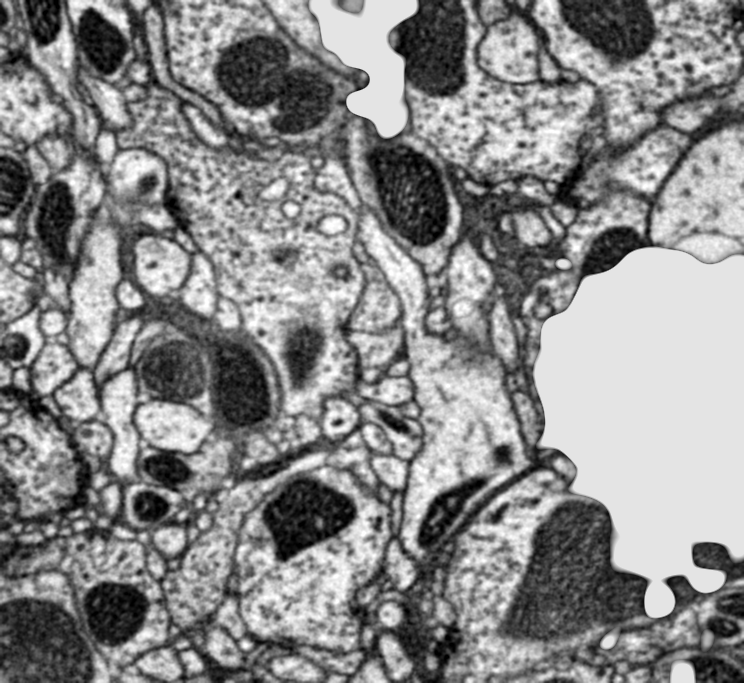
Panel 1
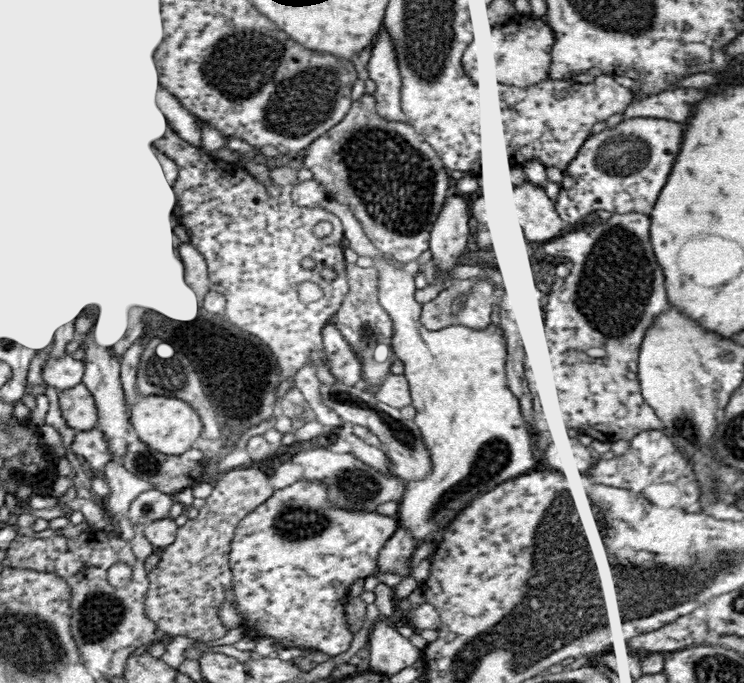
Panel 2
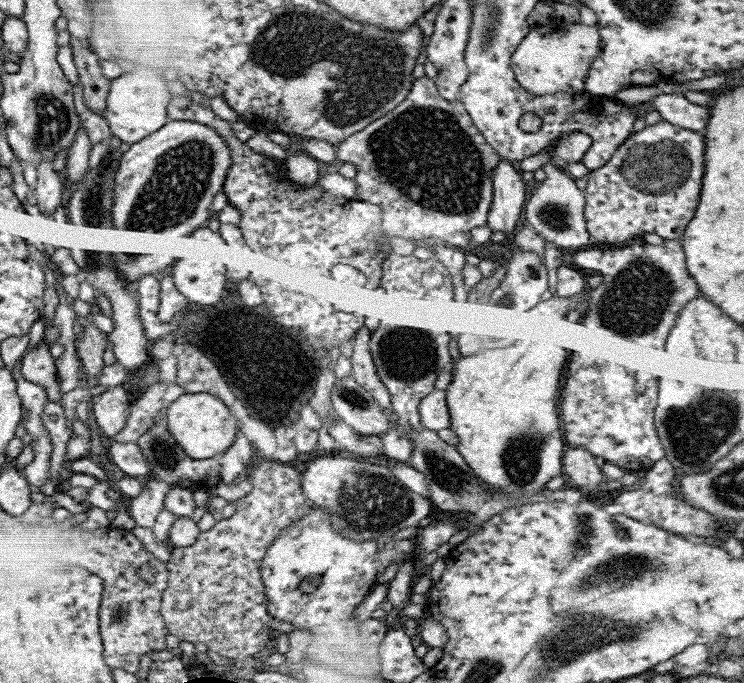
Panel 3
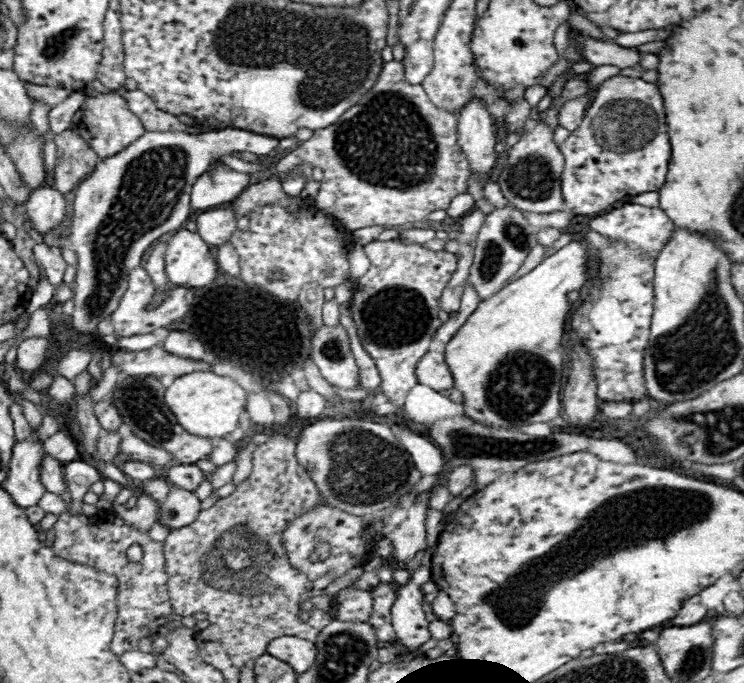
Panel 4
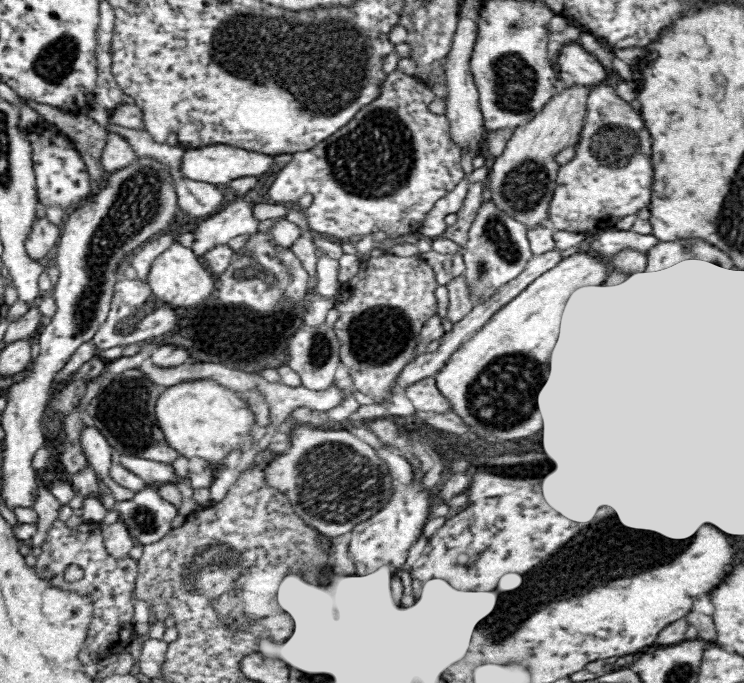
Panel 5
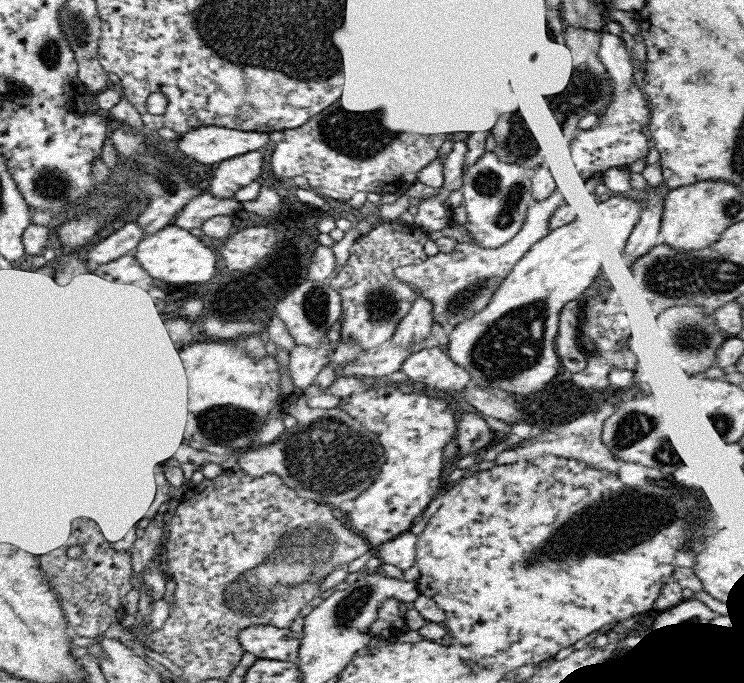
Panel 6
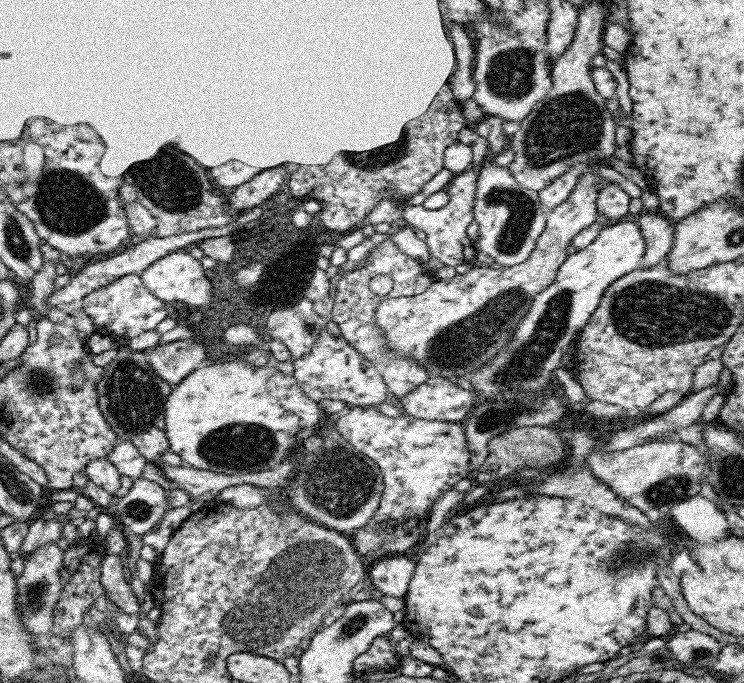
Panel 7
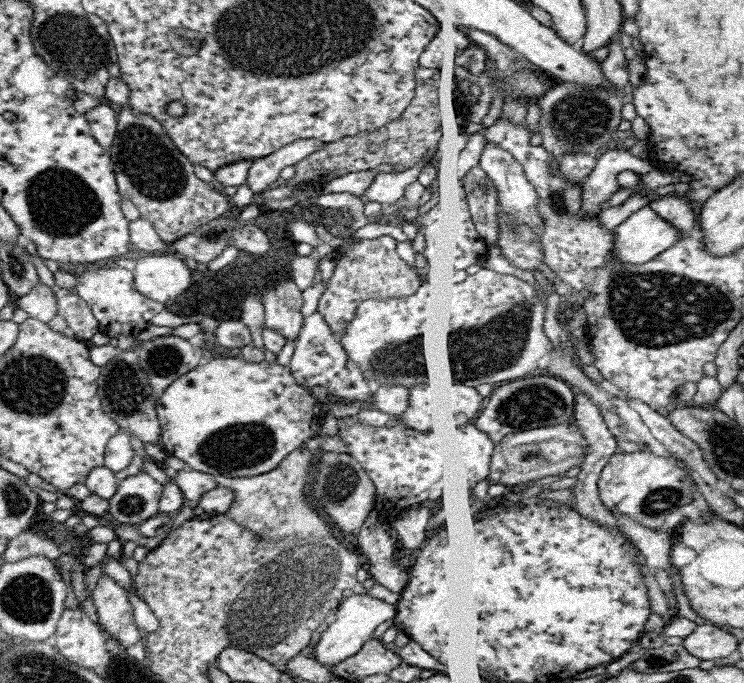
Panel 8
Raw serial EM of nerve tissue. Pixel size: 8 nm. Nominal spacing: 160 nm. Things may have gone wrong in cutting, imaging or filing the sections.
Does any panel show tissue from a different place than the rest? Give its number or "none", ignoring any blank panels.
none

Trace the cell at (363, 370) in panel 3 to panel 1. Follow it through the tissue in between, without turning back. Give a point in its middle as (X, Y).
(375, 350)

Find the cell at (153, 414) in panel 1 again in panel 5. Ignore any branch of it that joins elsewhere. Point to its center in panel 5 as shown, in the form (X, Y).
(200, 419)

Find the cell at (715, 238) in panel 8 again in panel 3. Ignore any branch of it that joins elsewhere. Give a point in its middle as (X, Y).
(709, 398)

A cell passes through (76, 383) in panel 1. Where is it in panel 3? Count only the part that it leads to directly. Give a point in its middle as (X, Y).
(108, 407)

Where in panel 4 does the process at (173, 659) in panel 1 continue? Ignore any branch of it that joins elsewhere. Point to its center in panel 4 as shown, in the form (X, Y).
(181, 654)

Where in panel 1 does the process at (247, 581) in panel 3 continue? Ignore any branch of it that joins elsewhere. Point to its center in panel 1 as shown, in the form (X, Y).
(193, 592)

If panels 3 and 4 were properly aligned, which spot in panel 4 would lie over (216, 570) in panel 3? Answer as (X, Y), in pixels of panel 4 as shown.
(224, 544)

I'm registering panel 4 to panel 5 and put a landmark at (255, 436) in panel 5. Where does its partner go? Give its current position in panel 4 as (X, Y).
(273, 420)

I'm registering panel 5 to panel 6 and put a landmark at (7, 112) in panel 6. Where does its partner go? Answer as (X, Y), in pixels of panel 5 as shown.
(20, 130)

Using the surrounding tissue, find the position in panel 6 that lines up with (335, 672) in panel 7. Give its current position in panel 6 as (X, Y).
(346, 640)

